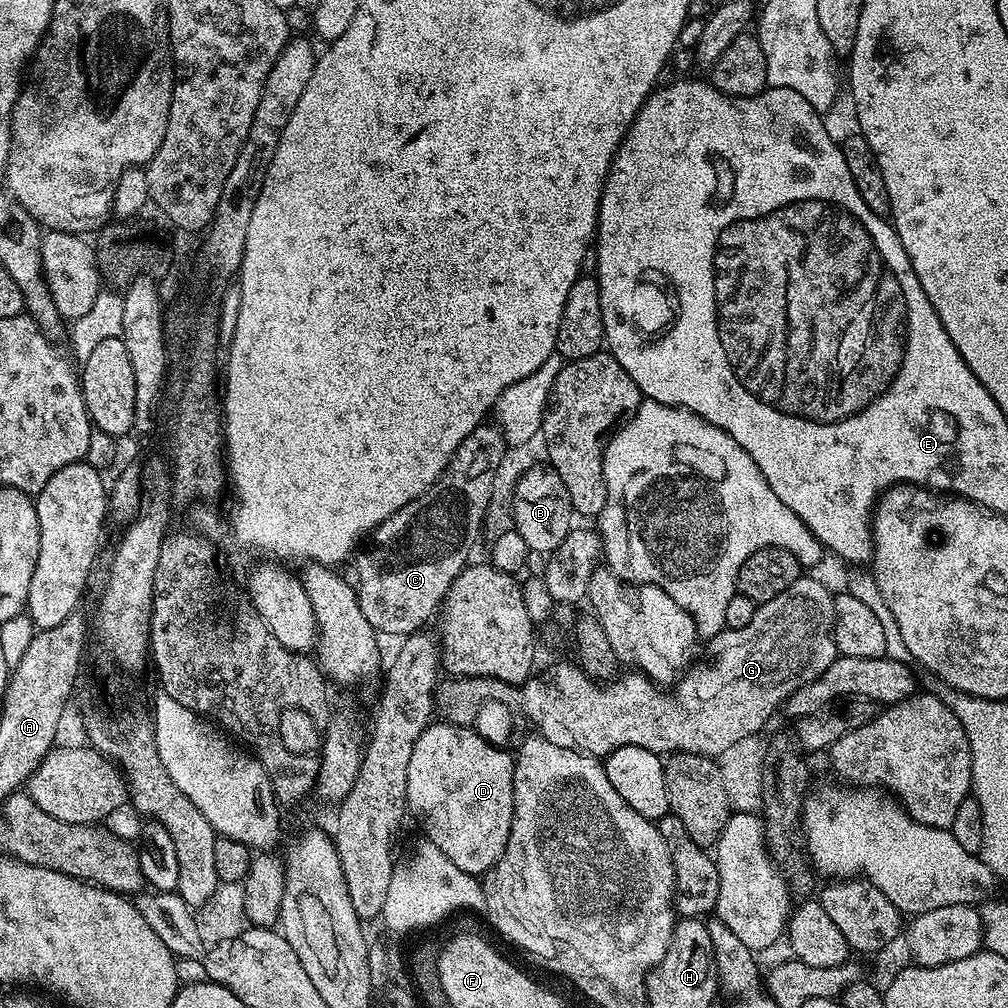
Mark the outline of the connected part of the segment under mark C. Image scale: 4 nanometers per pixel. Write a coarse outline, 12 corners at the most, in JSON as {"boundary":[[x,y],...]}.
{"boundary":[[481,424],[355,557],[377,633],[441,611],[481,539],[499,427]]}

